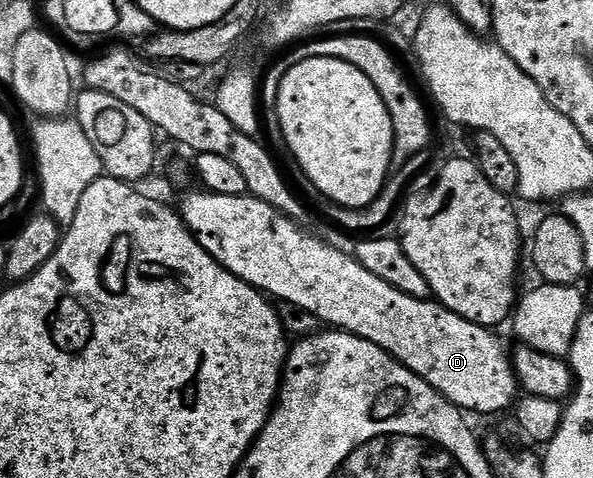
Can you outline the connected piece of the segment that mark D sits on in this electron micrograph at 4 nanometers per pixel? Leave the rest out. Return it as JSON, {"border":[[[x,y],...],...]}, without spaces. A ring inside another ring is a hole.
{"border":[[[199,192],[186,194],[184,202],[179,202],[178,212],[196,242],[235,277],[253,285],[277,302],[285,301],[286,304],[325,321],[328,324],[325,326],[333,330],[352,333],[374,343],[401,365],[405,365],[411,373],[418,375],[427,385],[434,387],[434,391],[438,391],[461,411],[469,414],[500,413],[503,409],[511,410],[515,406],[518,400],[518,382],[516,372],[512,369],[512,358],[509,350],[504,350],[503,343],[492,334],[495,332],[491,328],[462,319],[435,299],[423,301],[402,295],[402,291],[390,287],[390,283],[382,283],[378,275],[370,275],[370,271],[366,271],[366,267],[362,267],[362,263],[358,263],[351,252],[343,253],[342,250],[311,237],[296,222],[283,217],[277,209],[270,207],[265,201],[259,201],[257,197]]]}

